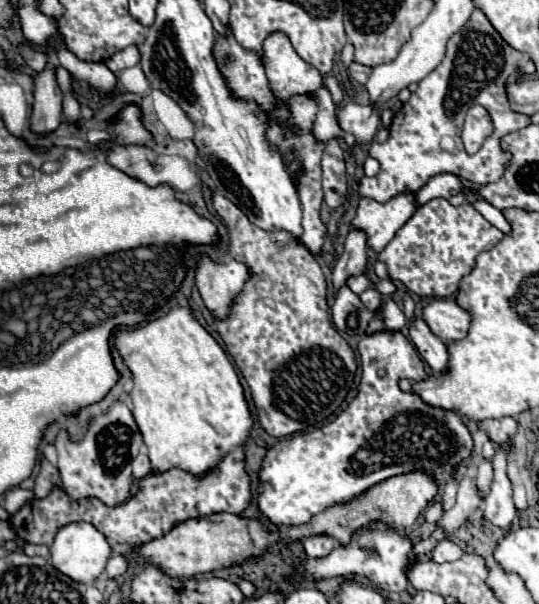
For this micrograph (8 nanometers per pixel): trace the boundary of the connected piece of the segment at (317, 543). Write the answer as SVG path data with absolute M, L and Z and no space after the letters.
M315 534L315 536L309 536L309 538L303 538L301 540L303 546L305 546L305 554L309 558L319 558L319 556L327 556L333 546L337 544L333 538L329 538L327 534Z

